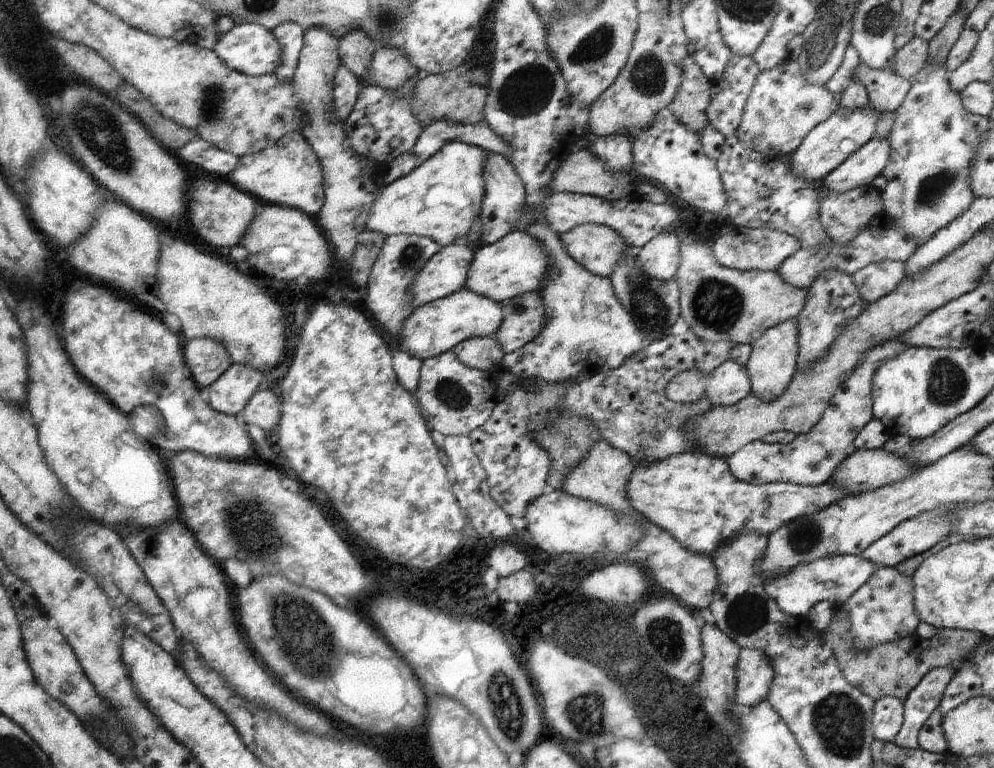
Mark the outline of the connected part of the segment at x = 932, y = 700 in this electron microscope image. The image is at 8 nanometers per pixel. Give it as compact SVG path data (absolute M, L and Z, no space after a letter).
M949 667L932 669L903 702L904 722L893 743L908 749L918 749L918 734L922 725L939 707L947 684L956 670Z

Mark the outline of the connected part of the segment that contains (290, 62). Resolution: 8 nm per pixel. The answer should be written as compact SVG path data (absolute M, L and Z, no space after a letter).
M283 22L276 26L272 34L278 40L278 46L282 52L280 66L276 70L272 70L272 74L280 82L290 82L303 49L304 31L294 22Z

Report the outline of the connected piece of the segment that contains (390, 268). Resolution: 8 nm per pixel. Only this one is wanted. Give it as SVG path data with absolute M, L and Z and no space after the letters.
M396 234L388 236L380 249L371 268L367 282L366 296L361 306L369 308L374 318L380 323L384 331L388 331L392 337L398 337L403 330L404 322L415 309L412 306L412 292L410 286L418 272L424 268L431 256L440 250L440 244L432 238L416 234Z

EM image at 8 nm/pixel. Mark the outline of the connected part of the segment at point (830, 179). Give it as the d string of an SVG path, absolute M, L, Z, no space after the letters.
M875 137L855 151L843 164L831 171L823 183L829 191L842 193L871 185L890 161L892 148L886 137Z

